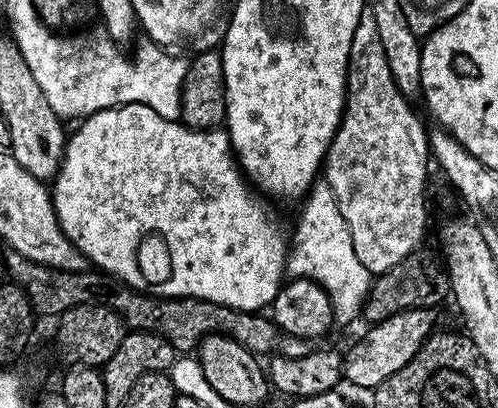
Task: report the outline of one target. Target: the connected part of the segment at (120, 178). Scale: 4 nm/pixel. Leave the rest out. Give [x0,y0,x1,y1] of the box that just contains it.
[51,104,289,312]

